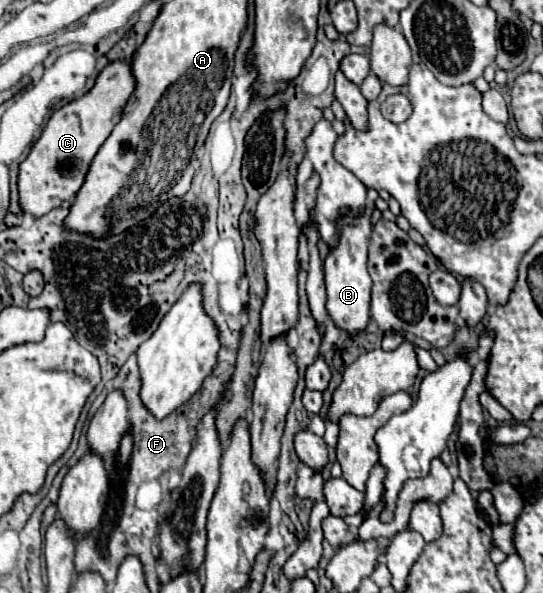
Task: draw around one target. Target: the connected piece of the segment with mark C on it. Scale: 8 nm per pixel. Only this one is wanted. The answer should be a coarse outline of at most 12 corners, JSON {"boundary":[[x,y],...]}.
{"boundary":[[114,60],[52,114],[20,164],[24,212],[76,200],[134,92]]}

